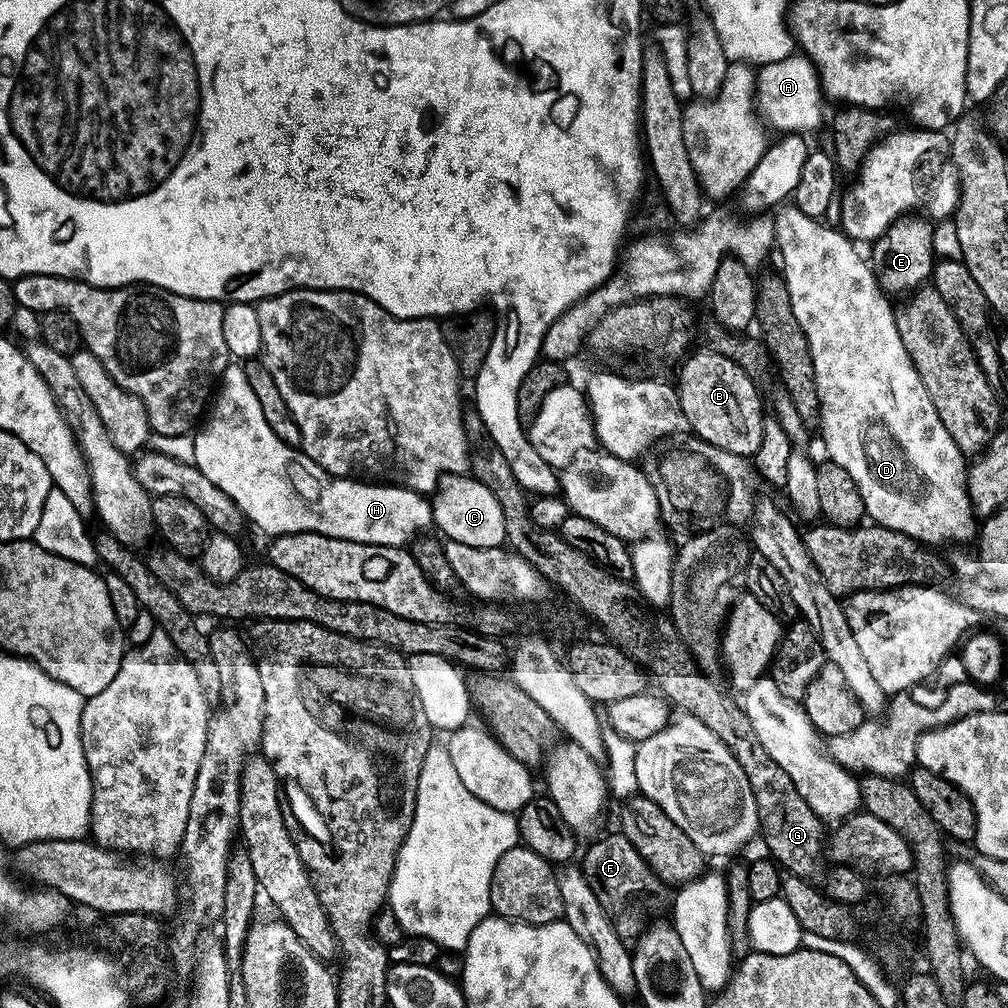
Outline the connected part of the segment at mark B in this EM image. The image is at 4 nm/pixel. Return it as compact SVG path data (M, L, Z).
M707 350L699 351L693 351L683 361L684 369L680 372L678 383L680 409L688 419L688 428L708 444L730 454L755 457L762 442L762 426L766 419L764 404L760 401L761 389L730 358Z

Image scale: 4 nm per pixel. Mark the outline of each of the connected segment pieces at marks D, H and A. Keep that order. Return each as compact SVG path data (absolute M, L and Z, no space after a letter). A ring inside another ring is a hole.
M795 206L775 213L776 243L784 263L782 278L788 287L794 318L808 335L814 358L814 378L820 403L819 435L824 435L827 459L832 460L858 486L869 521L882 528L898 530L925 546L938 546L942 540L968 542L973 539L978 520L972 511L966 483L966 457L950 438L946 426L930 402L922 378L902 346L889 297L880 289L871 263L860 257L855 243L839 227L819 224L815 215Z
M229 363L218 384L210 411L203 421L204 429L202 424L192 436L195 465L202 470L202 474L206 474L206 478L210 478L210 482L214 482L214 486L218 486L218 490L225 492L236 503L241 517L247 523L249 520L254 527L261 528L268 538L295 532L317 532L350 542L404 548L418 534L427 533L433 527L432 504L427 495L387 482L332 476L299 447L282 442L282 438L270 430L262 414L262 406L258 406L258 397L254 395L254 390L250 390L250 382L246 382L246 374L239 363Z
M804 54L795 55L784 56L781 60L769 59L767 61L769 64L764 69L759 69L756 78L756 106L759 115L769 125L772 123L780 131L780 134L809 134L808 132L814 131L824 120L826 97L822 91L820 74L816 65Z

